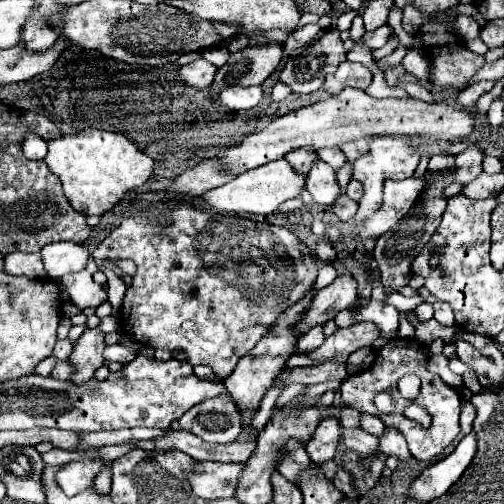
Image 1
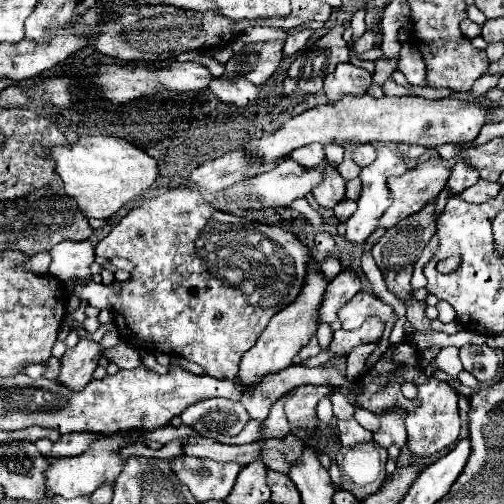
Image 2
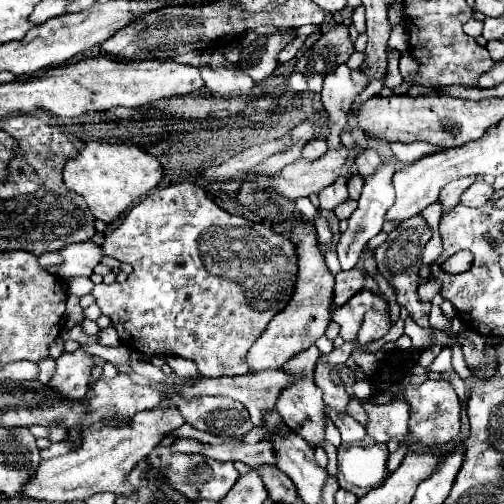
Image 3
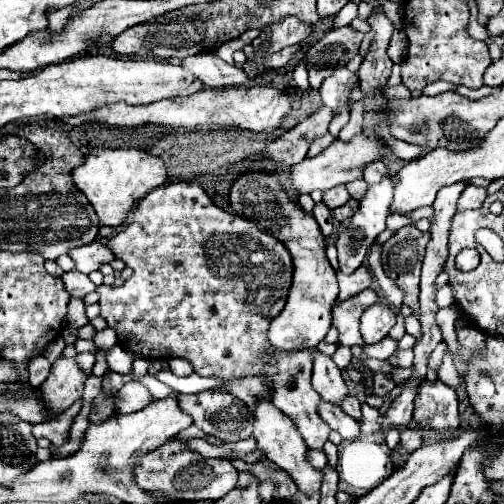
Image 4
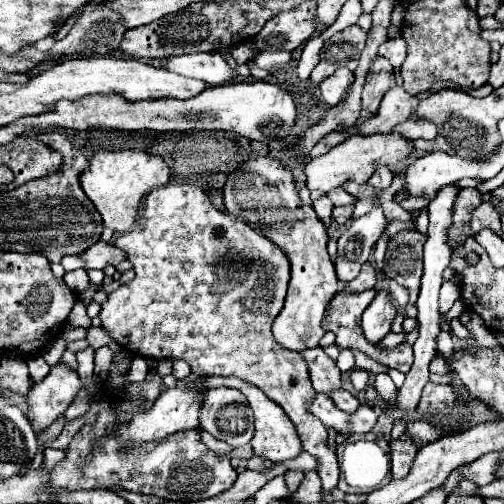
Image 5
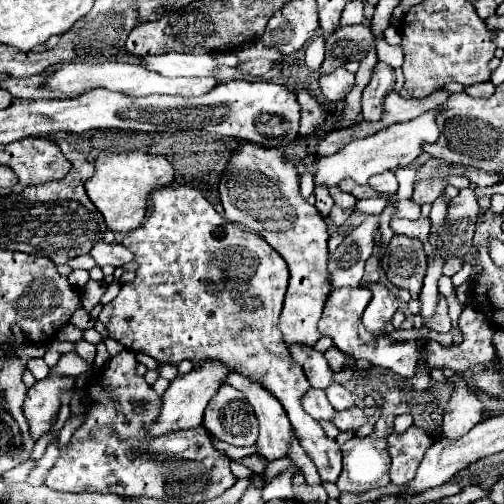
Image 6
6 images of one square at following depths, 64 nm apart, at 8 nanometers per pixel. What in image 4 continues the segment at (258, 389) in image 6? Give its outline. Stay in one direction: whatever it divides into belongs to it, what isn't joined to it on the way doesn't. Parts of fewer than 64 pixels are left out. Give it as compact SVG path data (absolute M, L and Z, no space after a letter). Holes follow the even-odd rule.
M160 370L156 374L156 378L160 382L164 382L166 386L170 386L174 392L180 392L180 394L196 394L196 392L202 392L202 390L212 390L212 388L226 382L226 380L220 380L220 378L200 378L196 374L180 378L180 376L174 376L170 370L166 370L166 372ZM260 398L256 402L256 410L254 410L254 432L252 436L256 438L256 448L268 458L272 460L276 466L288 470L288 474L296 480L296 486L300 490L304 490L306 494L312 494L314 490L320 488L320 470L314 470L308 462L306 462L306 452L308 446L304 444L298 428L292 424L292 420L288 416L284 416L270 400Z

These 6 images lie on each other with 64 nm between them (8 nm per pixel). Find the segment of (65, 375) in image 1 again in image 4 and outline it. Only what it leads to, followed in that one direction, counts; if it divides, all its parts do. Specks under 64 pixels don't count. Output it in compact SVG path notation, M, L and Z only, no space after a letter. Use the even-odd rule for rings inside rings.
M36 356L34 360L28 362L28 370L30 370L30 384L38 388L50 374L50 362L44 356Z

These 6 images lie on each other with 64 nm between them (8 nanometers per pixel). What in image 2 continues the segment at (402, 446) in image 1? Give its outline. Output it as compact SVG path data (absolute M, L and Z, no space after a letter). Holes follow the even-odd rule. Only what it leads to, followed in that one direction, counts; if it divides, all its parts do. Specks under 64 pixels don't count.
M390 406L380 410L378 414L380 420L380 428L374 432L374 440L376 444L380 444L382 448L388 446L398 446L402 448L406 444L406 428L404 428L404 418L406 418L406 408L402 406Z

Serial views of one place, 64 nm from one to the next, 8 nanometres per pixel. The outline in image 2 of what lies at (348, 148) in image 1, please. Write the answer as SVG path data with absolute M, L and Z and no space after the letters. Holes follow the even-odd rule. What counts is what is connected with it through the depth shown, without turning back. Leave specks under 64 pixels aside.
M362 144L356 152L354 152L354 162L364 168L368 164L372 164L376 160L376 148L372 144Z

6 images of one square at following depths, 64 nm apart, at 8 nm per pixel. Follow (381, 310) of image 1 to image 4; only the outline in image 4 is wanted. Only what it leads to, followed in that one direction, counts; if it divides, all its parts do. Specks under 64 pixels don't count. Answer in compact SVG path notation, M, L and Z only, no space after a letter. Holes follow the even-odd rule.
M372 288L352 296L350 300L336 302L332 308L332 326L338 328L340 346L364 346L360 336L360 318L364 310L378 300L378 294Z

